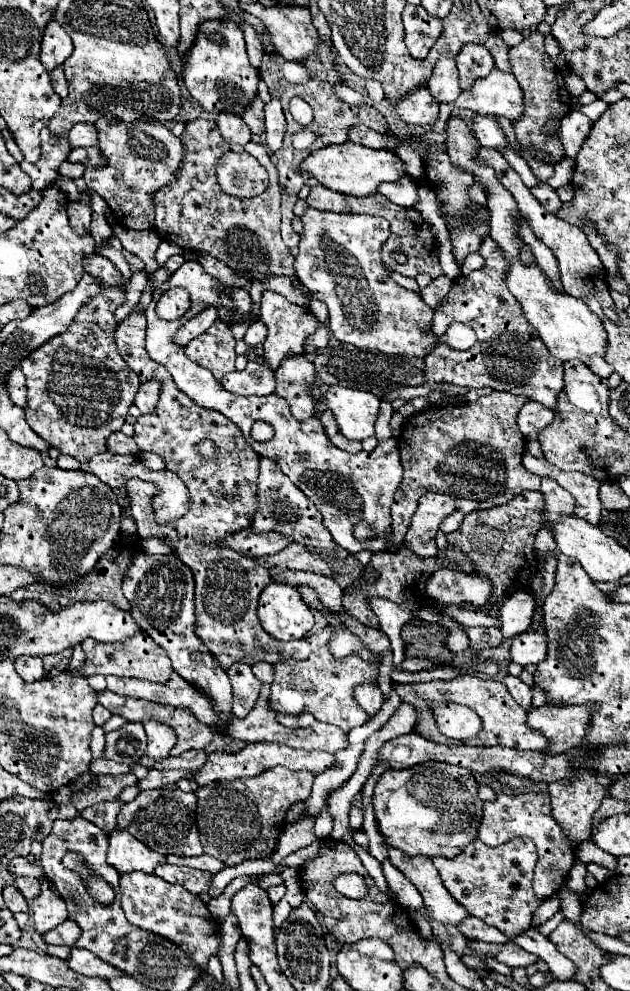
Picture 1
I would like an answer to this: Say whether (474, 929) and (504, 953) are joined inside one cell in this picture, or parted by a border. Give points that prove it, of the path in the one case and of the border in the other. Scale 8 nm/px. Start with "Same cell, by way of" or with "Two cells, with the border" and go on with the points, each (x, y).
Two cells, with the border (466, 939), (495, 944), (505, 943), (508, 941)

